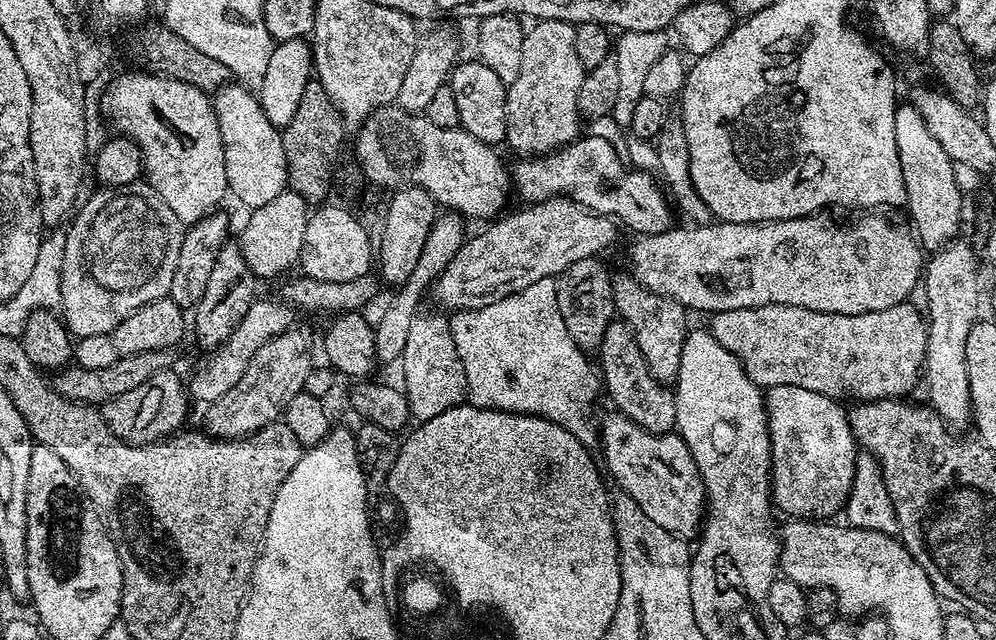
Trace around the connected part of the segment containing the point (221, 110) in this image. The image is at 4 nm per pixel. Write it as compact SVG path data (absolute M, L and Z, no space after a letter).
M232 82L219 89L212 101L222 136L229 193L251 210L272 202L287 189L288 163L283 133L271 124L259 99L249 92L247 87Z

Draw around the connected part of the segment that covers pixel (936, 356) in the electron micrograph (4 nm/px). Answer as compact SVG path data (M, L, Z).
M957 238L931 255L922 278L922 292L926 296L928 325L924 351L924 388L929 405L949 427L959 428L971 421L969 376L966 374L967 335L979 319L980 282L978 264L971 246Z

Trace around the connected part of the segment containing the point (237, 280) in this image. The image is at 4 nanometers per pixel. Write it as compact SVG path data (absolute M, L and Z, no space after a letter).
M229 242L218 250L218 258L214 262L214 270L210 270L210 278L206 281L206 294L197 302L196 340L207 350L215 350L230 338L230 334L246 318L246 310L250 310L252 301L257 295L258 277L246 266L246 258L242 254L239 243Z

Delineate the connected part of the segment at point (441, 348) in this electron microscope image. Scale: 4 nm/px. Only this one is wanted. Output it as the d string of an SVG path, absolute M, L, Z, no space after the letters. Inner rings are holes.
M424 310L412 317L409 337L406 338L403 354L398 361L404 380L402 390L410 406L411 417L419 423L437 417L438 414L465 403L467 399L465 367L454 346L451 321L447 315L436 312Z

